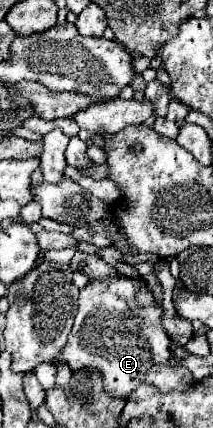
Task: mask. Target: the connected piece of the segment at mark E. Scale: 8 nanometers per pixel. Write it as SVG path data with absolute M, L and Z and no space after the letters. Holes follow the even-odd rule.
M99 278L89 280L79 292L79 310L73 330L55 362L67 362L71 370L93 368L105 378L105 392L109 396L127 398L141 382L157 386L161 392L187 390L195 378L185 368L169 366L171 350L169 336L161 326L161 310L151 306L139 310L133 302L135 290L143 280L131 278ZM153 366L153 370L151 370Z

